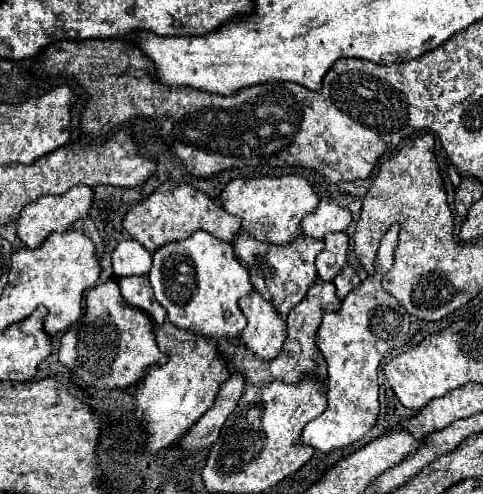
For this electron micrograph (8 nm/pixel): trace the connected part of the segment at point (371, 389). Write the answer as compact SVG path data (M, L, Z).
M392 225L382 241L374 261L376 273L370 275L360 287L348 293L338 313L324 313L318 329L318 349L328 365L328 391L326 411L310 421L302 431L302 443L316 451L328 453L360 441L378 419L378 365L390 349L390 337L396 337L396 321L408 323L400 303L382 289L382 277L394 263L394 249L398 245L398 225Z

